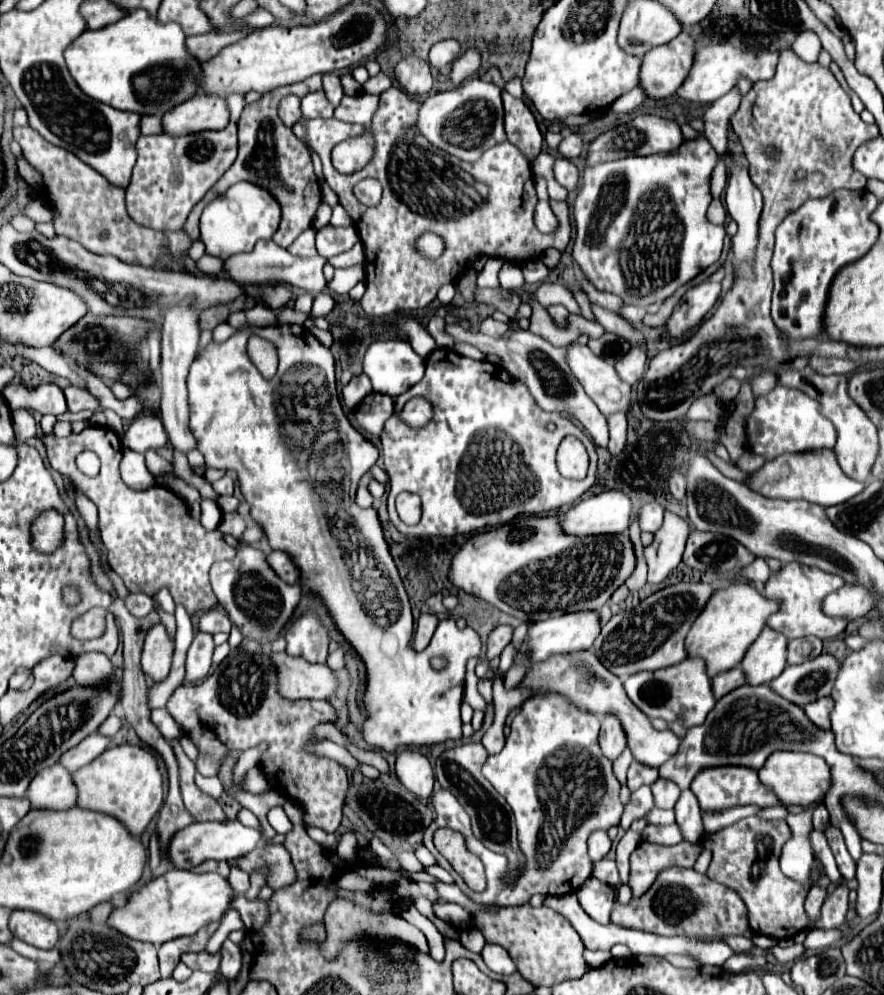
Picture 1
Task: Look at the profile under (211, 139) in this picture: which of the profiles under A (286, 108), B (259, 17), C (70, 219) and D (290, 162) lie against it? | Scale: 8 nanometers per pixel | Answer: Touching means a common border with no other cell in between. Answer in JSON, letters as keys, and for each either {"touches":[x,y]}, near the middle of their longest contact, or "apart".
{"A":"apart","B":"apart","C":{"touches":[133,218]},"D":{"touches":[218,181]}}

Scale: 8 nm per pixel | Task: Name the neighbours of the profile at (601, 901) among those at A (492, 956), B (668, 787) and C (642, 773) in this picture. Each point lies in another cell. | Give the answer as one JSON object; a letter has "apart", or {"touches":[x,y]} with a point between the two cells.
{"A":"apart","B":"apart","C":"apart"}

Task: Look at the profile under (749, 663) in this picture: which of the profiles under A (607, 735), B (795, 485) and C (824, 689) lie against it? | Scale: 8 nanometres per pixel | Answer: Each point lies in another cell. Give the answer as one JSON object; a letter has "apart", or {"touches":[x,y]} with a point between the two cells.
{"A":"apart","B":"apart","C":{"touches":[778,675]}}

